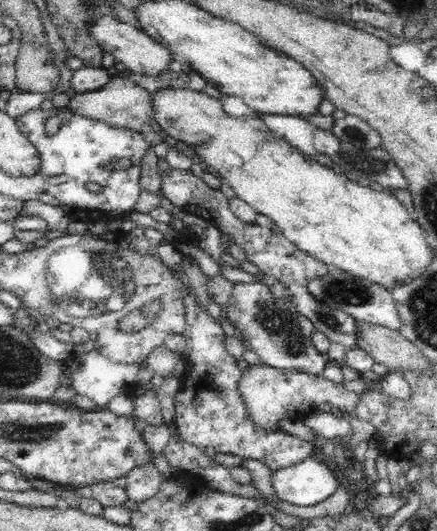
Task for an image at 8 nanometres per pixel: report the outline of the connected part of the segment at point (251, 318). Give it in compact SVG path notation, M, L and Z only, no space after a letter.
M234 283L228 307L223 310L227 321L235 326L245 349L255 351L263 364L284 370L299 370L309 375L323 373L325 364L331 361L328 352L319 353L311 341L315 327L311 321L299 314L291 297L276 300L271 287L266 284L247 285Z

